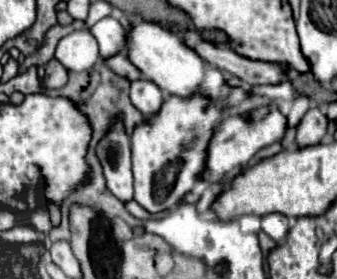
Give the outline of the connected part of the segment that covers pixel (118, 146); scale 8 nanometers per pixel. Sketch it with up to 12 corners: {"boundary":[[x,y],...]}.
{"boundary":[[108,132],[98,144],[108,190],[132,200],[130,138]]}

